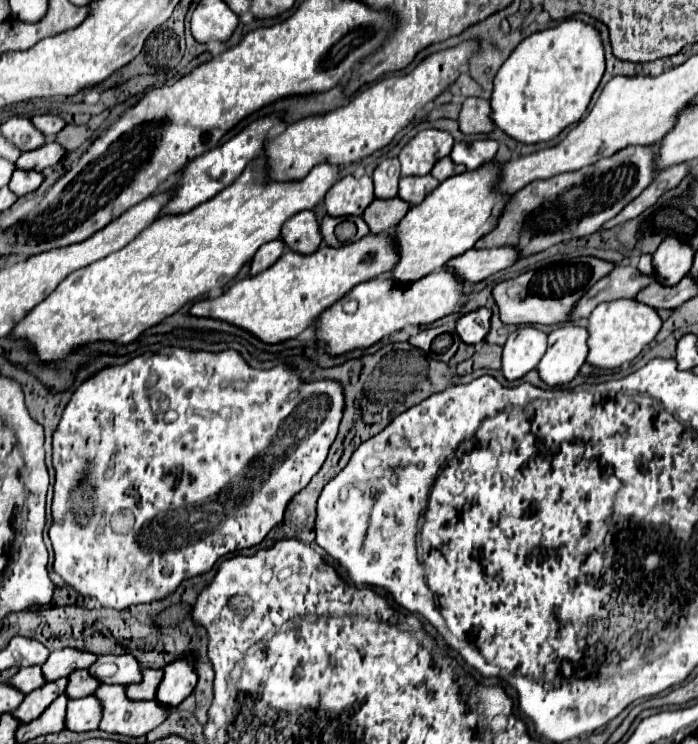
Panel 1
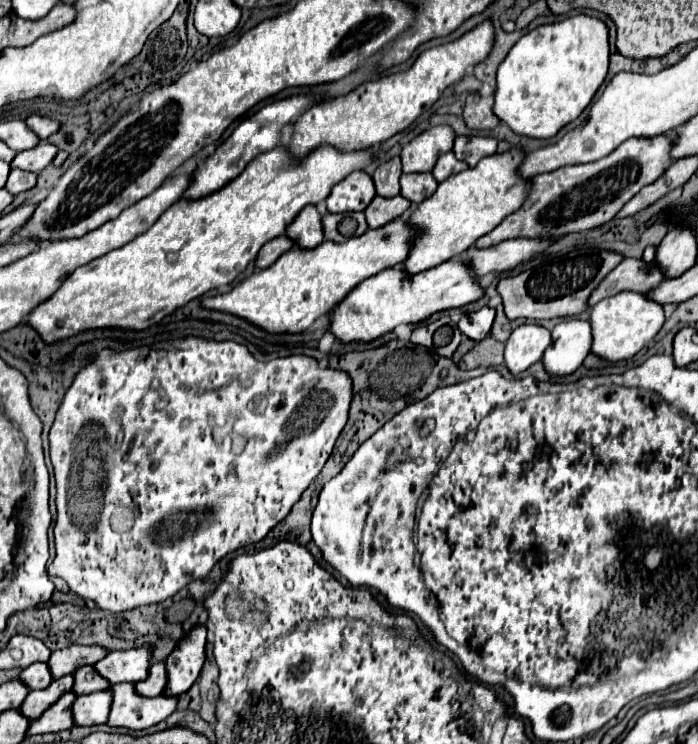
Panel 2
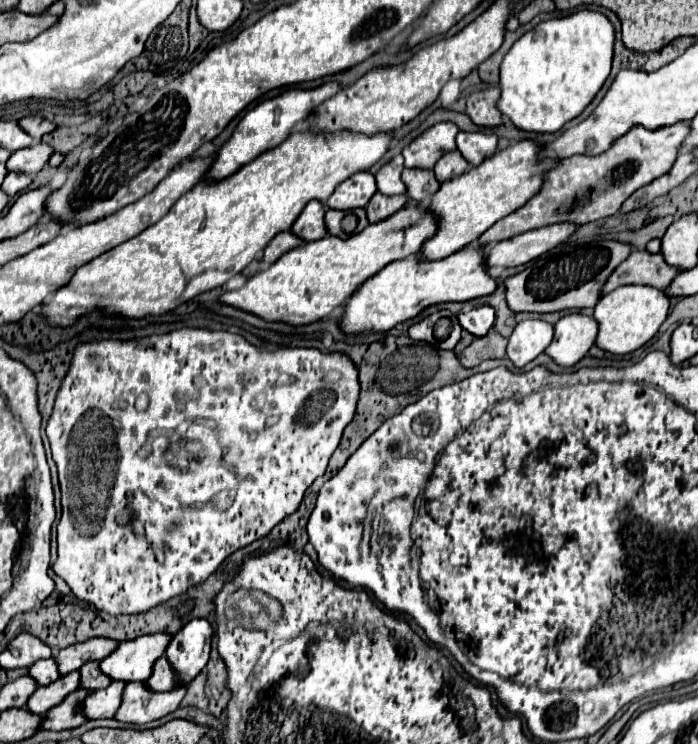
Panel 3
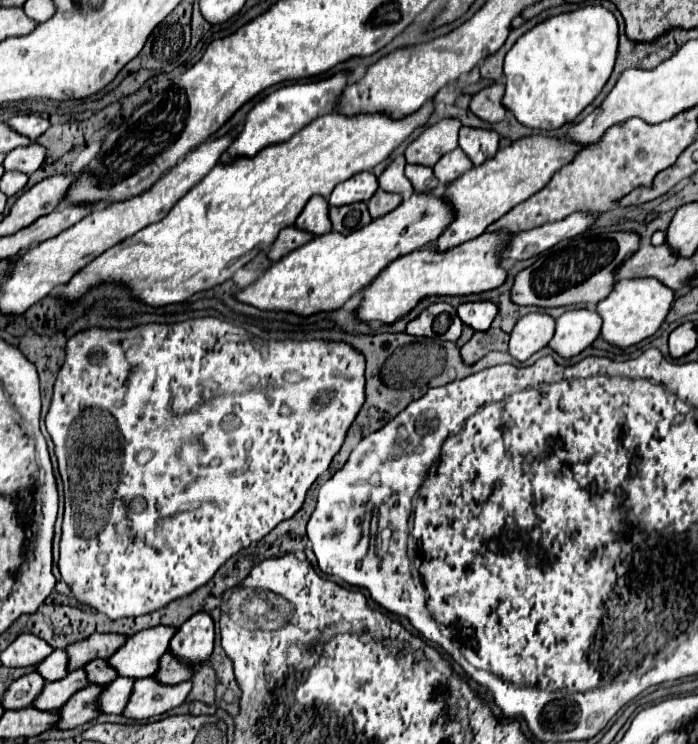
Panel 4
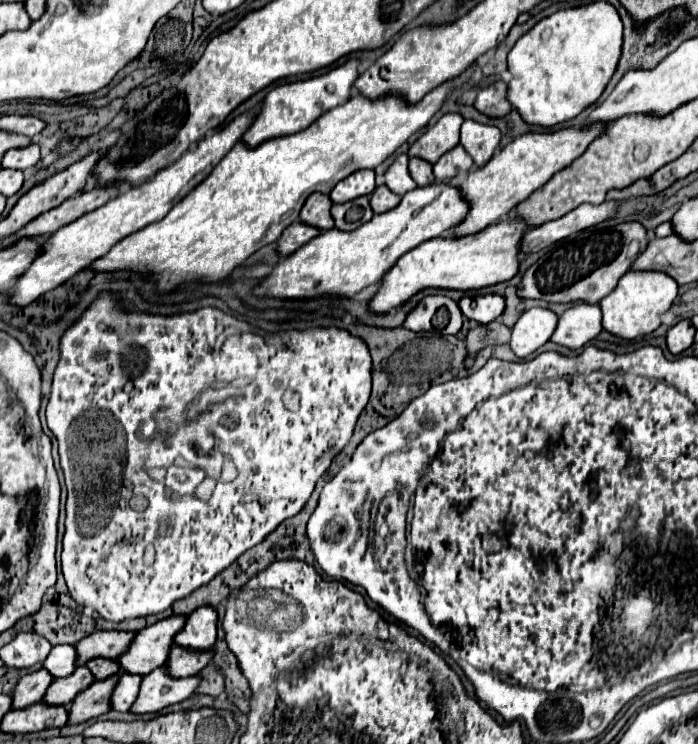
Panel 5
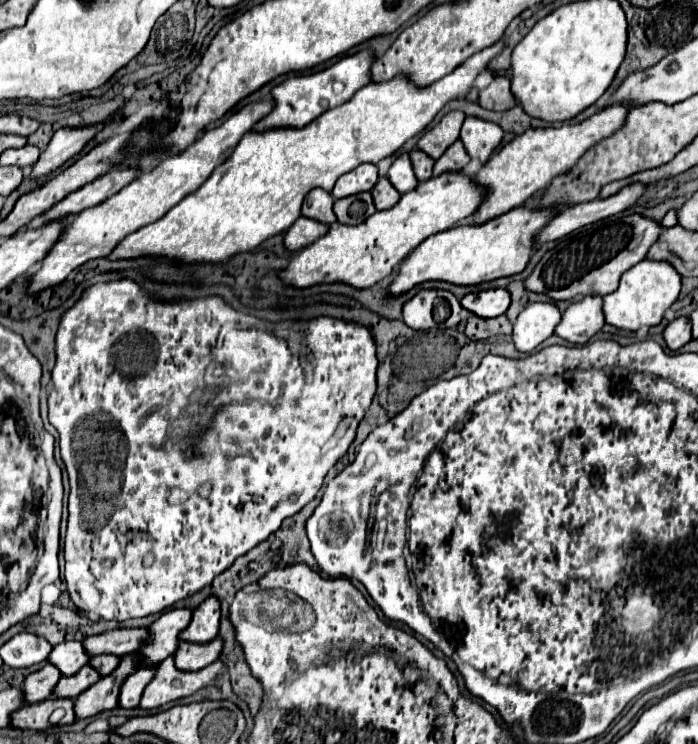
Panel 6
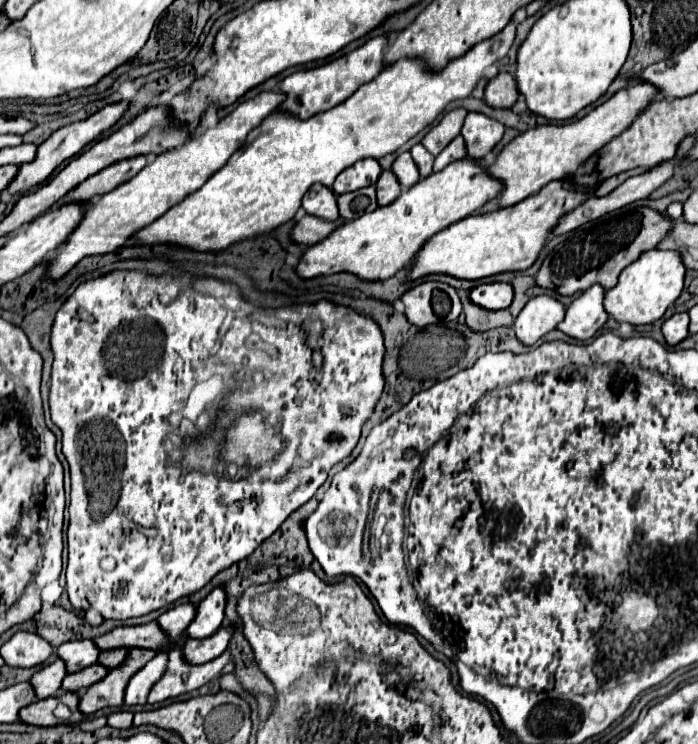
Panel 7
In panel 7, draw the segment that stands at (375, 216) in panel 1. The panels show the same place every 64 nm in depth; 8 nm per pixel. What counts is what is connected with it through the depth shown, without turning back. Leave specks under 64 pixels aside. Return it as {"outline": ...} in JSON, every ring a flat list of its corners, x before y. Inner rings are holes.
{"outline":[[384,170,376,182,376,194,378,194,378,204,390,204,392,200,396,200,396,196,400,196,402,188,400,182,396,180,392,170]]}

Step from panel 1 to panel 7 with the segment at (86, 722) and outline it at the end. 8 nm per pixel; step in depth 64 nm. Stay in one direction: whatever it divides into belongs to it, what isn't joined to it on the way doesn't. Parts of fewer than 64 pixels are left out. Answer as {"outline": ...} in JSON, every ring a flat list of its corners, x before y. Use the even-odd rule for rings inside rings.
{"outline":[[158,652,156,658,152,658,140,672,132,676,128,682,128,692,124,694,124,704,146,704,146,698,152,690,152,686,160,680,160,676,168,668,168,652]]}

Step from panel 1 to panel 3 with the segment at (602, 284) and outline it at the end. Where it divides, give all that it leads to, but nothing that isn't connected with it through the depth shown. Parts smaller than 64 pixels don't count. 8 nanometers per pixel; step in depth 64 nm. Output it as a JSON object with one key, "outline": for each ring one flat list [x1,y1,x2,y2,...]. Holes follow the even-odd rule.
{"outline":[[634,250,628,260,624,260,612,272,602,294,608,294,622,284,652,284,660,290,666,290,680,272,682,270,678,266,666,264,660,252,650,254,648,250]]}

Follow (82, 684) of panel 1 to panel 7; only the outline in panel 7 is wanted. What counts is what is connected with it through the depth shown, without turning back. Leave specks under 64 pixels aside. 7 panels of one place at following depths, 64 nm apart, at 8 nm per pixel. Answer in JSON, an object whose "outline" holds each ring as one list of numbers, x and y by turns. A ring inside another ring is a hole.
{"outline":[[116,648,116,650,104,650,100,652,100,664,104,664,108,670,120,666,124,662,124,658,128,656,128,648]]}

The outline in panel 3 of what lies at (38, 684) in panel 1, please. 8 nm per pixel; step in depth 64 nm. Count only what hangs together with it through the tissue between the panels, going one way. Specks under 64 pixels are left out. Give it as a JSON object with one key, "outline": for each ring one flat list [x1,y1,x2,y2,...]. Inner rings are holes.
{"outline":[[46,658,46,660,40,660,36,664,32,664,30,672,28,672,40,686,46,686,46,684,52,684,54,680,60,678,60,672,58,672,58,662,54,658]]}

